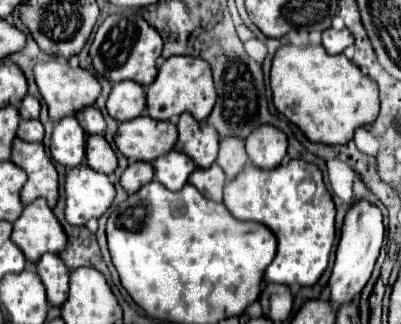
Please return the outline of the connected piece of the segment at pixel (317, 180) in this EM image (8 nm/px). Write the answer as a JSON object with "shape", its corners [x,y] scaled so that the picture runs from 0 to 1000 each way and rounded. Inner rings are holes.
{"shape":[[[723,494],[683,525],[653,525],[633,506],[613,506],[613,519],[564,568],[559,630],[584,673],[663,691],[688,722],[693,778],[678,815],[663,827],[663,870],[693,870],[713,883],[778,883],[793,870],[818,821],[838,710],[833,623],[788,506]]]}

